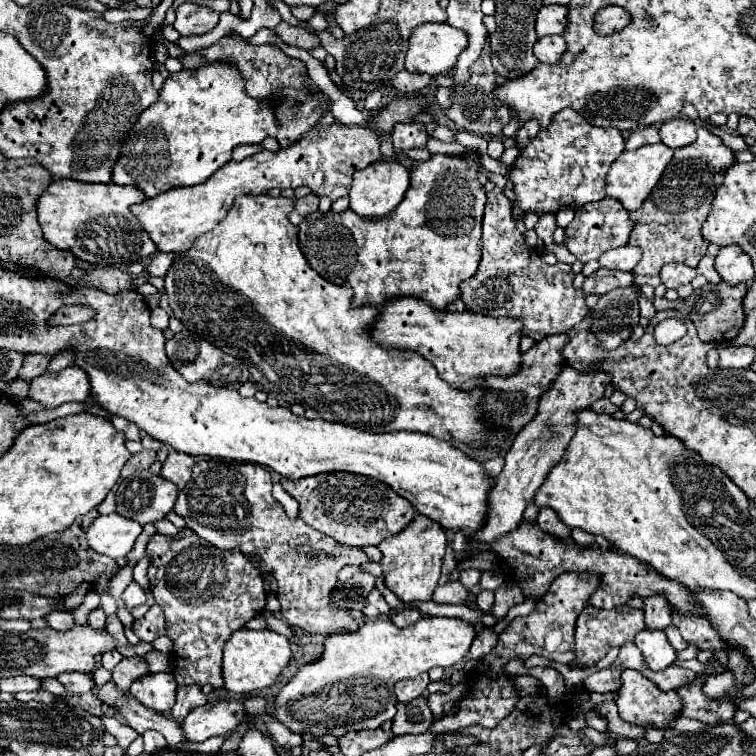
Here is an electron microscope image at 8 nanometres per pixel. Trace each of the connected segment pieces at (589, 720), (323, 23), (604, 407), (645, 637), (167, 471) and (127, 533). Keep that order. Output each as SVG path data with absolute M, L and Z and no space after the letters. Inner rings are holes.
M595 708L585 712L585 724L595 728L595 730L599 730L599 732L607 732L607 720Z
M316 11L313 17L307 21L306 24L307 29L311 32L325 30L329 26L326 18L319 11Z
M601 398L601 400L597 400L597 402L591 406L591 410L597 412L597 414L615 414L615 412L621 412L621 406L611 404L609 398Z
M643 630L635 636L637 648L643 652L645 662L651 670L663 670L677 660L675 650L671 648L665 632L661 630Z
M169 450L169 456L167 456L167 460L163 462L163 468L161 468L161 476L165 480L177 484L177 488L181 490L189 482L193 466L195 466L195 458L193 456Z
M113 512L107 516L99 516L89 524L87 542L99 554L123 558L133 548L139 534L141 526L135 524L135 520L127 520Z

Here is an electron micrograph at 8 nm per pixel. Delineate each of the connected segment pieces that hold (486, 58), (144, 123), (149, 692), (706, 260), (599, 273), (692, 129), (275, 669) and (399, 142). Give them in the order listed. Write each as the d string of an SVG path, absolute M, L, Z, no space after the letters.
M491 42L487 44L487 48L483 50L483 56L479 56L479 60L475 60L475 64L471 66L471 80L457 88L453 94L453 106L445 112L459 130L467 130L471 134L479 134L479 136L495 136L503 130L503 126L511 120L511 110L503 104L499 104L497 100L493 100L493 88L497 84L501 84L499 80L501 76L495 72L493 64L491 64Z
M207 64L199 70L181 70L165 80L159 92L159 100L143 110L135 128L131 130L131 136L127 136L119 164L115 164L115 184L137 186L145 192L147 198L155 198L171 188L197 186L231 160L231 150L235 146L259 144L267 136L275 136L275 132L277 120L273 114L273 100L255 100L247 96L235 66Z
M147 674L131 686L131 696L157 714L167 716L175 704L177 682L171 674Z
M709 244L707 254L701 258L701 262L699 262L699 266L697 266L697 272L703 274L703 276L705 276L709 282L713 282L713 284L717 284L719 278L721 278L721 276L715 272L715 268L713 268L713 262L715 262L717 252L719 252L719 248L717 248L715 244Z
M599 268L595 270L591 276L587 276L585 284L583 284L583 292L585 294L607 294L613 288L625 286L625 284L633 284L633 274L629 272L613 272L607 268Z
M675 118L661 124L659 134L661 134L661 142L667 144L669 148L681 148L697 138L697 124L687 118Z
M241 628L233 632L231 640L225 644L223 652L223 680L225 688L235 694L251 694L255 690L271 686L283 668L289 664L291 644L289 638L271 630L247 630Z
M409 122L409 124L397 124L391 134L395 150L411 150L411 148L425 148L427 146L427 132L421 122Z

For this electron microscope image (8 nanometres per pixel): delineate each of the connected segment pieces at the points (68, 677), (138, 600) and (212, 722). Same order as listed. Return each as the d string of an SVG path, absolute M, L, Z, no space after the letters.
M65 672L63 676L57 676L57 680L67 688L69 694L91 692L95 686L93 674L83 674L83 672Z
M131 582L131 584L125 588L125 592L121 594L121 600L123 600L125 608L127 608L129 612L133 612L137 606L143 606L147 598L145 598L143 588L141 588L137 582Z
M215 700L203 708L191 710L183 724L181 732L187 742L203 742L211 736L225 736L233 732L243 718L243 704L235 700Z

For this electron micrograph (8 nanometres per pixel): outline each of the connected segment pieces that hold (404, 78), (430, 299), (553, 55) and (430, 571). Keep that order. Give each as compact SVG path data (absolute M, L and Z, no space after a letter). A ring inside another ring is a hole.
M401 70L391 80L391 86L395 90L399 90L401 94L413 94L413 92L421 92L429 84L429 80L431 80L431 76L427 76L427 74L413 74L413 72Z
M475 152L469 158L431 156L429 162L417 162L411 170L411 186L395 212L381 220L365 220L363 216L345 210L341 214L313 212L299 224L299 246L309 266L325 280L337 286L351 286L355 292L353 306L383 306L393 298L419 298L433 308L447 308L461 298L459 284L477 272L481 260L481 218L485 190L477 180Z
M543 36L543 38L539 38L535 42L533 52L535 52L539 62L543 62L543 64L555 64L563 56L565 48L567 46L565 46L563 36Z
M417 514L415 520L411 520L411 524L403 532L399 532L399 536L383 540L377 548L383 554L381 568L385 584L393 594L397 594L399 600L403 602L431 600L441 576L441 564L447 548L447 536L435 520Z

